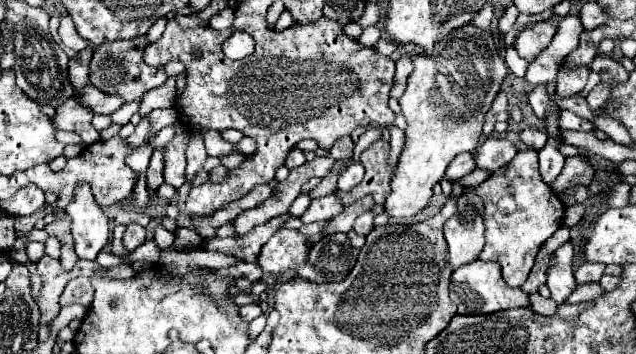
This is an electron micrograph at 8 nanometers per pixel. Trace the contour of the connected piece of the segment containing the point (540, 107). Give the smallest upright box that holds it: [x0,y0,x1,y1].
[528,86,552,120]

